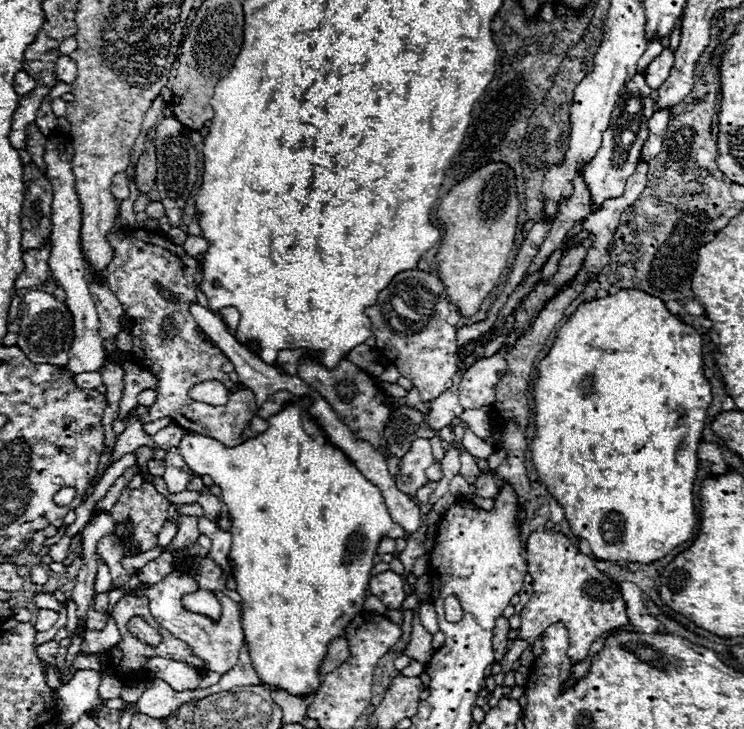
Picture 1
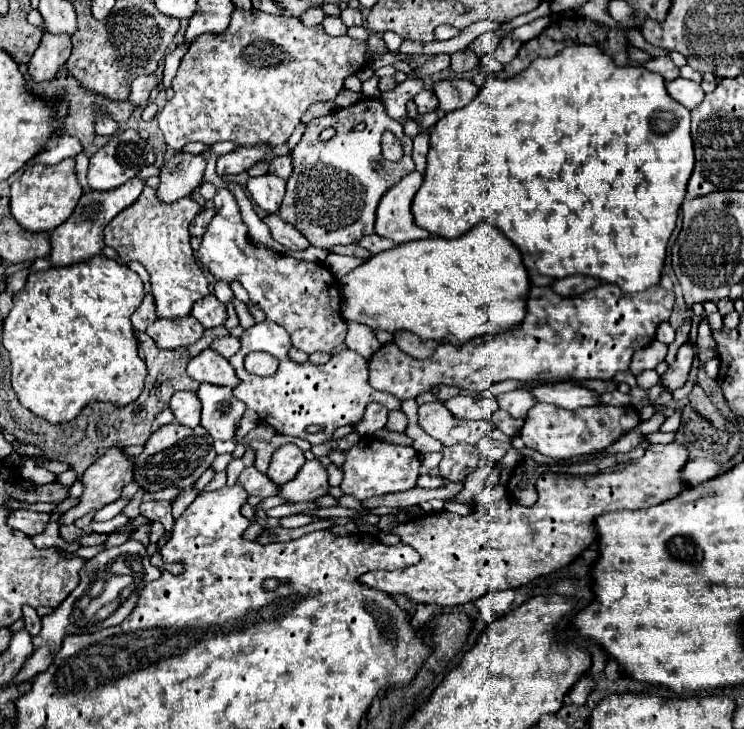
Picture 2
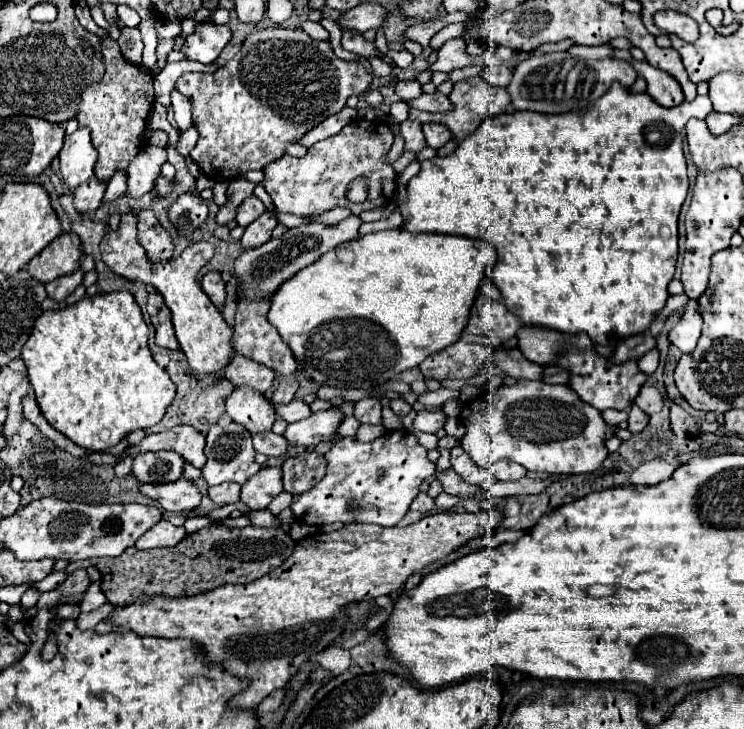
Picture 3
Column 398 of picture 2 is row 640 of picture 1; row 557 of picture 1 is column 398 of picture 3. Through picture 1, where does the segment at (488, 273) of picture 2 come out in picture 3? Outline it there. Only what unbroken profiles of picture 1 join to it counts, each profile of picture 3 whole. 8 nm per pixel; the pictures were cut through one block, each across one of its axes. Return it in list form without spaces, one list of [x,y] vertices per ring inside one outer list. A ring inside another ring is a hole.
[[[388,230],[388,232],[372,232],[366,236],[356,238],[354,242],[344,242],[342,246],[336,246],[334,250],[322,254],[318,262],[312,262],[302,272],[280,284],[280,288],[270,298],[270,310],[268,310],[268,322],[278,330],[282,340],[290,346],[296,362],[300,364],[300,370],[304,370],[304,376],[314,380],[318,386],[334,386],[334,388],[374,388],[378,384],[390,382],[396,374],[416,368],[420,362],[424,362],[428,356],[440,352],[442,348],[454,344],[470,314],[470,306],[474,302],[476,290],[480,286],[480,280],[484,278],[484,272],[492,268],[496,262],[496,250],[482,240],[466,238],[466,236],[444,236],[444,234],[412,234],[408,230]]]

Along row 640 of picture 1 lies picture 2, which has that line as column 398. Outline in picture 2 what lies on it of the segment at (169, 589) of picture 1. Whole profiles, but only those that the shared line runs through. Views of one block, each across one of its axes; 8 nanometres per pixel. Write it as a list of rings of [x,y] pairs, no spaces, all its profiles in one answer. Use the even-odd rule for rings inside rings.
[[[412,172],[404,176],[392,190],[388,190],[386,196],[382,196],[382,202],[376,210],[376,228],[374,228],[378,236],[390,238],[396,244],[430,236],[424,228],[416,226],[410,212],[412,198],[420,188],[420,184],[422,174]]]

